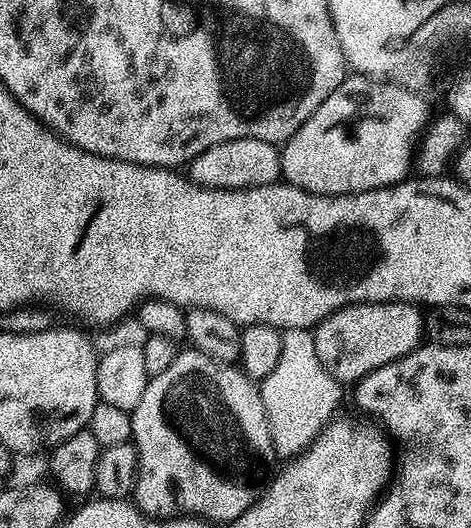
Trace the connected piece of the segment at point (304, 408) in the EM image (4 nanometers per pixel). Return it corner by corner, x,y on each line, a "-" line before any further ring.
286,328
281,333
283,350
279,354
279,362
267,378
259,381
263,410
267,414
267,422
273,439
273,451
278,457
292,458
298,456
309,447
311,441
319,435
330,420
334,419
337,407
341,404
342,381
327,374
327,366
319,362
319,353
315,351
315,338
308,328

